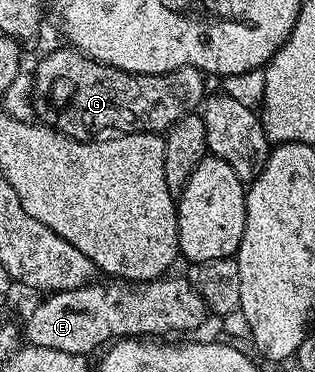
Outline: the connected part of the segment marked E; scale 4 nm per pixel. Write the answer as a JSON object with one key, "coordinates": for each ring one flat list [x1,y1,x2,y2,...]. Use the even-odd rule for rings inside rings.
{"coordinates":[[183,275,140,282,133,286,128,282,108,282,103,288,100,282,93,282,74,290,62,290,45,295,44,300,22,324,22,336,31,347,46,350,62,350,62,354,88,356,95,348,103,349,117,340,129,338,158,338,166,332,192,332,204,316,209,315,202,294]]}

